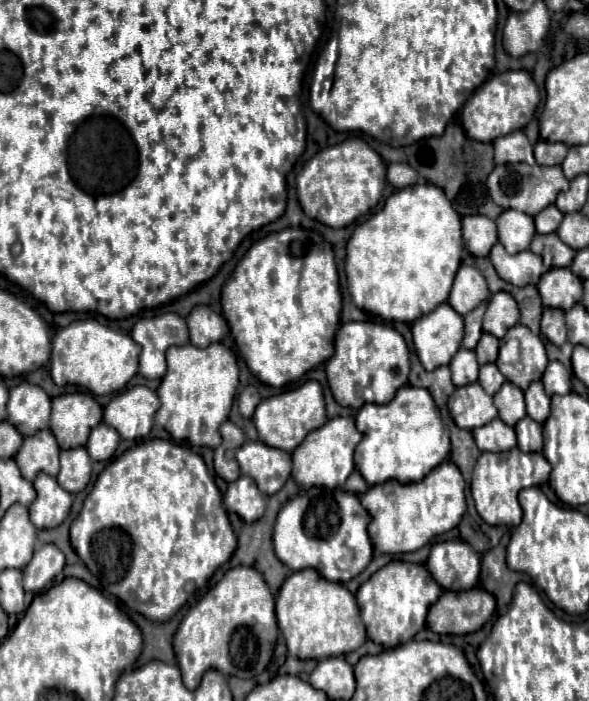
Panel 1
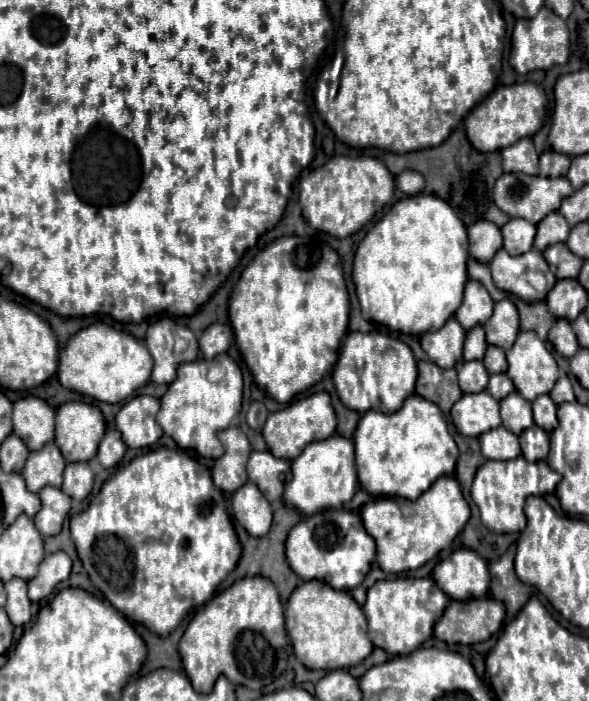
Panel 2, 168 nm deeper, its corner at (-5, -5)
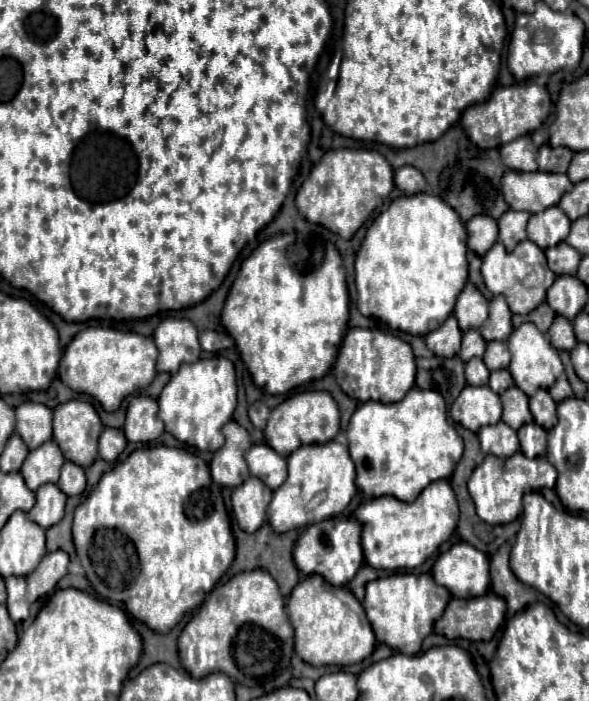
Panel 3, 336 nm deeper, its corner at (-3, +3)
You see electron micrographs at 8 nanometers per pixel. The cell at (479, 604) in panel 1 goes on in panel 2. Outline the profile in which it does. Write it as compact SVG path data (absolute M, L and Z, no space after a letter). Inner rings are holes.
M494 598L450 602L434 626L434 636L446 644L476 644L488 640L502 628L504 604Z

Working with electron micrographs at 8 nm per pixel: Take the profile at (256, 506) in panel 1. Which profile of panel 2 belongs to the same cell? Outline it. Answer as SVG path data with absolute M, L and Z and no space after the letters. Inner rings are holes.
M248 482L234 492L232 510L238 524L254 538L266 536L272 526L272 508L256 484Z

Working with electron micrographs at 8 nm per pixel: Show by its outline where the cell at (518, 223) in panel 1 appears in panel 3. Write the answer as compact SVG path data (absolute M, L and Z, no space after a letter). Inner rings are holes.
M508 210L506 216L500 216L498 226L500 226L500 242L506 246L508 252L516 248L518 242L526 240L526 224L528 224L530 214L528 212L518 212L518 210Z

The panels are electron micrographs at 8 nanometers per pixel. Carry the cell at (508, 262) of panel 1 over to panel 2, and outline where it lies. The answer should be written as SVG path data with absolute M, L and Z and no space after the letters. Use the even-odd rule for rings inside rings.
M502 248L492 258L490 270L492 270L492 278L494 278L494 284L496 284L498 290L516 294L524 302L544 300L542 292L538 292L526 280L526 272L542 272L546 276L546 280L548 280L550 286L556 282L556 278L548 270L548 264L546 264L542 252L538 252L538 250L530 250L530 252L520 254L520 256L510 256Z

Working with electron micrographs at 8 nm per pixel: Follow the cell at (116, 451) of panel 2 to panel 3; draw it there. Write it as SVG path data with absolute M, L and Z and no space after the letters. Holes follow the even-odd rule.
M104 428L100 440L98 440L98 452L100 458L106 462L114 462L126 448L126 436L118 428Z

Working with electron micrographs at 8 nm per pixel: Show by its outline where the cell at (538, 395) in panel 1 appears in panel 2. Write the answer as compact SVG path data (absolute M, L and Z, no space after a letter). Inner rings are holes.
M548 394L538 396L532 402L532 414L534 414L534 424L544 428L544 430L554 430L558 426L558 418L556 418L556 404L550 400Z

